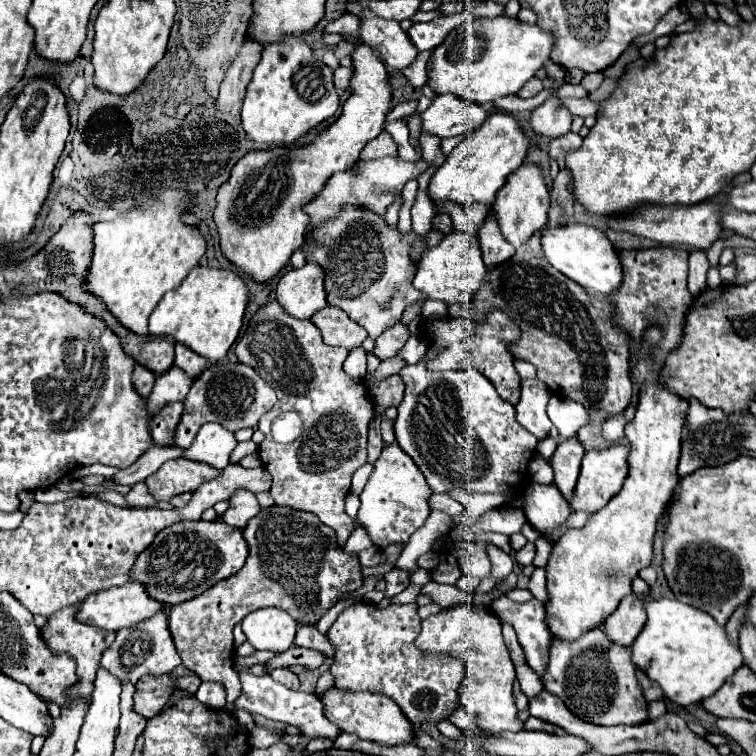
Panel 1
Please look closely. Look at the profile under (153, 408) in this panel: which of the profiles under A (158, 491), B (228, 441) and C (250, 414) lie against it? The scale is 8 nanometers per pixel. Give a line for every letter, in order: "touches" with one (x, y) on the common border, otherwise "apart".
A: apart
B: apart
C: touches (189, 389)

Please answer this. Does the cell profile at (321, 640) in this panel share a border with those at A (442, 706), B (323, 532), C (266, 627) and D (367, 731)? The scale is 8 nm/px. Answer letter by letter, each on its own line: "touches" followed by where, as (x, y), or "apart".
A: touches (330, 641)
B: touches (307, 625)
C: touches (294, 634)
D: apart

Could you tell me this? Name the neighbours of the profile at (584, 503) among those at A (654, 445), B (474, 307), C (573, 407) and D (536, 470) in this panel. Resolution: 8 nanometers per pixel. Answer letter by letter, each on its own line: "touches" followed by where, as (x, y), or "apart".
A: touches (623, 481)
B: touches (607, 448)
C: apart
D: apart

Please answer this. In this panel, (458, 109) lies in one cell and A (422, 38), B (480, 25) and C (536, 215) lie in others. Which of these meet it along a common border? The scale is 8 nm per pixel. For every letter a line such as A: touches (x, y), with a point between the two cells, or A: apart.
A: apart
B: touches (464, 99)
C: apart

